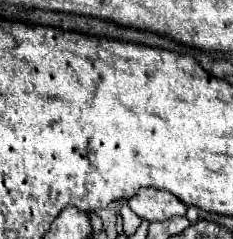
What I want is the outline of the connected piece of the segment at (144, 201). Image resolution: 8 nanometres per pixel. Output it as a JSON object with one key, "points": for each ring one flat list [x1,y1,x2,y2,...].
{"points":[[140,189,140,193,136,193,136,197,128,201,128,205,140,219,146,219,148,223,164,221,176,215,186,215,188,209,172,193,158,189]]}

